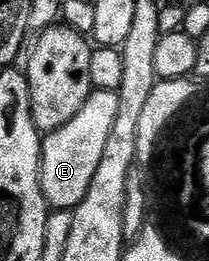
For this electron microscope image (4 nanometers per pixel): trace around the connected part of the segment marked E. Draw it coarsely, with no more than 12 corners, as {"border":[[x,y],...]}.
{"border":[[93,89],[45,133],[40,184],[52,210],[86,196],[119,93]]}

